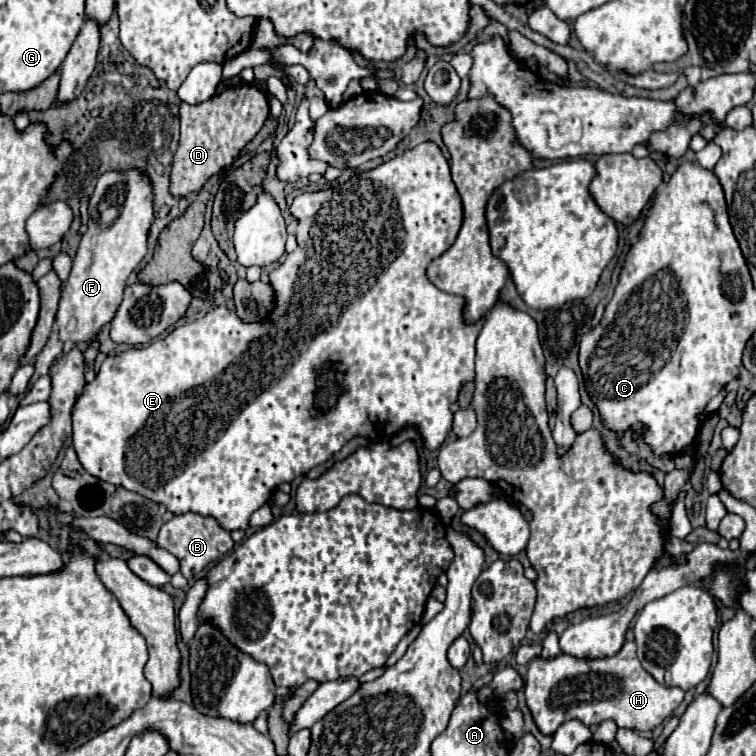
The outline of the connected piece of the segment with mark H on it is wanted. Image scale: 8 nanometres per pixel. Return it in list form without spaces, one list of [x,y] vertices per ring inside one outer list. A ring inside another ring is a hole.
[[[626,641],[616,655],[604,659],[576,659],[566,653],[552,659],[536,657],[528,665],[524,693],[532,719],[544,735],[554,735],[556,729],[570,719],[578,719],[586,727],[612,719],[618,727],[652,731],[670,717],[684,699],[680,687],[660,685],[652,675],[646,675],[636,659],[634,641]]]

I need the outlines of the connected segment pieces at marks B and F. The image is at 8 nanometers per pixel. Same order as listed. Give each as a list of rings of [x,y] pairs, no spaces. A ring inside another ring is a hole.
[[[184,513],[172,517],[168,523],[162,525],[156,545],[166,549],[180,561],[180,571],[190,581],[196,575],[200,575],[204,569],[208,569],[212,563],[222,559],[222,555],[226,555],[234,547],[234,541],[226,529],[218,527],[216,519],[202,517],[198,513]]]
[[[136,169],[102,175],[90,199],[88,213],[88,229],[82,235],[56,313],[60,341],[64,345],[90,343],[100,329],[114,319],[116,309],[122,303],[126,279],[146,255],[146,237],[154,221],[148,177]]]

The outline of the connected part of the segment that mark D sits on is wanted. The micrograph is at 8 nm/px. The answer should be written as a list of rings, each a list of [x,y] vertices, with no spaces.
[[[230,85],[212,99],[188,105],[180,103],[180,143],[174,151],[170,173],[170,195],[190,199],[202,185],[224,167],[232,165],[246,143],[262,129],[268,119],[268,99],[256,85]]]

